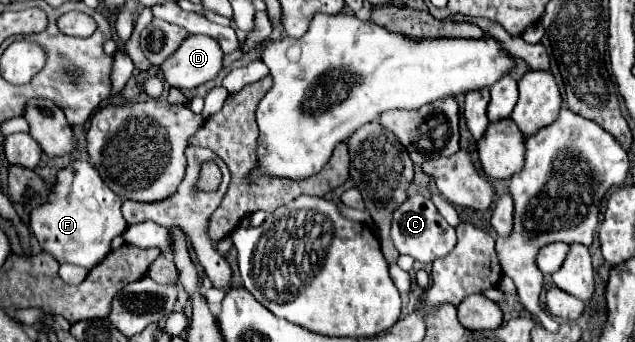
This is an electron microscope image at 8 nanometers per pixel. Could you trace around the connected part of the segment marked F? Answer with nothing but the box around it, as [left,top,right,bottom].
[31,160,127,270]

